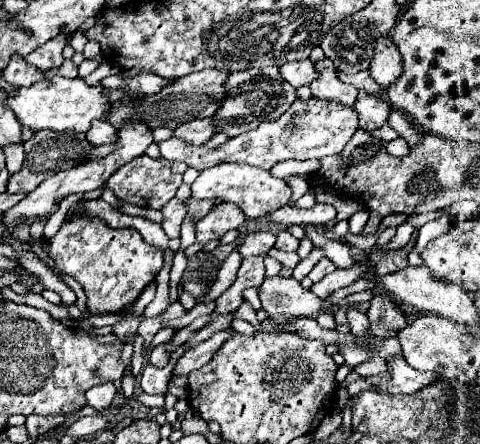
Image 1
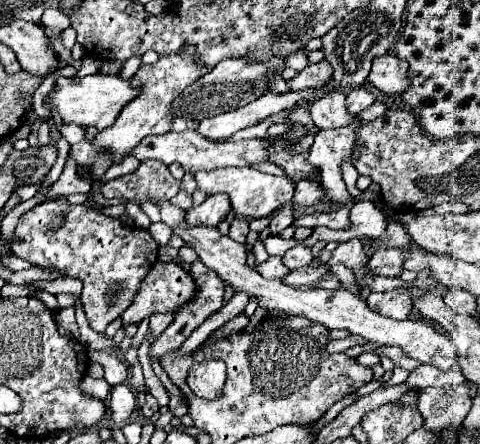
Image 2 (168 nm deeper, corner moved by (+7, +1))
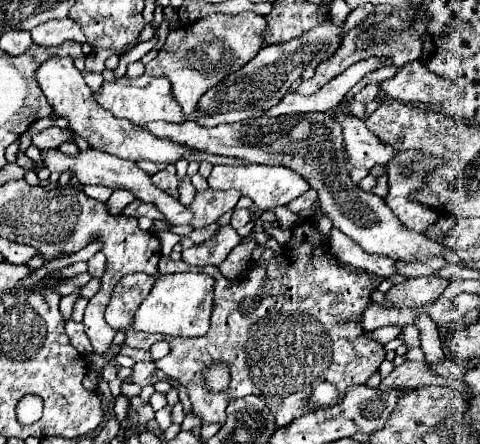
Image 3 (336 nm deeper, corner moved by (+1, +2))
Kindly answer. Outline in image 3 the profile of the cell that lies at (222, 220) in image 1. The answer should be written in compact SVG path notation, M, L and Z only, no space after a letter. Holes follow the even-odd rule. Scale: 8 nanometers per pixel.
M228 189L228 191L202 191L196 193L194 203L190 205L194 217L192 217L192 227L200 229L200 227L208 227L212 223L218 221L218 217L222 217L226 211L234 209L234 205L238 203L240 193L236 189Z

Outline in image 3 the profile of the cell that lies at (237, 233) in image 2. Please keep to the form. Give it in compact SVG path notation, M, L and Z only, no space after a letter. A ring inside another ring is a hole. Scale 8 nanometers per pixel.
M234 209L234 215L232 215L232 227L238 231L242 229L246 223L250 221L250 211L248 209Z

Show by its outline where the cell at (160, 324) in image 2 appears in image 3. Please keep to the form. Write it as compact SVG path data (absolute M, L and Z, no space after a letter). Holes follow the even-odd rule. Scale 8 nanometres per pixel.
M150 359L150 361L138 361L138 363L134 365L132 379L134 379L134 383L140 385L140 387L144 387L144 385L154 385L154 383L158 383L158 381L168 381L168 383L170 383L170 377L156 367L154 359Z

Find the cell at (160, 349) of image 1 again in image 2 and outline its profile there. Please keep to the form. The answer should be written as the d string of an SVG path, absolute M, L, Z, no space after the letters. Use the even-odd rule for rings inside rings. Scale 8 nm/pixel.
M194 260L190 264L190 274L198 284L198 294L192 302L188 302L188 306L184 306L176 314L174 322L152 344L152 354L156 358L180 348L182 342L194 332L194 328L198 328L208 316L218 312L224 304L224 284L220 282L214 270L206 268L200 260Z

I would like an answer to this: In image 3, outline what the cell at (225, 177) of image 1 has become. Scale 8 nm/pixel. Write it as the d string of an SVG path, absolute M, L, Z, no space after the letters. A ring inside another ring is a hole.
M214 165L208 177L210 189L238 189L244 197L250 197L256 211L270 211L274 207L286 205L290 199L300 197L310 189L310 185L294 171L286 167L268 165Z

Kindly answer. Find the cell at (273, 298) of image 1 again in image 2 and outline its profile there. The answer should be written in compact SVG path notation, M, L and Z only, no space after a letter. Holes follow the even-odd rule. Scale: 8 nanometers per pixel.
M164 200L164 202L156 202L156 206L160 208L160 216L162 222L166 226L170 226L174 230L176 236L180 236L186 244L190 244L196 254L200 256L200 260L212 268L214 272L218 272L218 276L224 282L230 282L234 286L236 292L246 292L250 298L256 298L260 306L264 306L270 314L298 314L304 316L312 322L324 324L326 328L344 328L350 330L352 334L364 336L370 342L378 342L384 346L400 346L404 348L404 352L410 358L416 358L422 364L430 364L436 366L440 370L450 370L454 364L458 364L458 352L454 342L442 334L436 332L428 322L424 320L392 320L392 318L384 318L376 312L372 312L364 300L360 300L358 296L354 296L352 292L340 288L340 290L306 290L300 292L292 286L286 286L282 280L266 280L262 278L256 268L250 268L246 264L246 250L244 244L232 242L228 236L220 234L216 228L208 228L208 226L188 226L186 224L186 212L178 206L174 206L172 202Z

